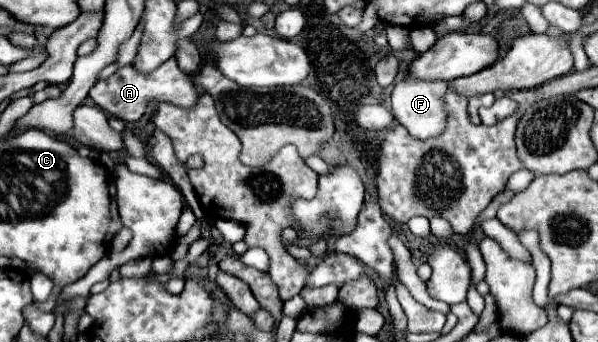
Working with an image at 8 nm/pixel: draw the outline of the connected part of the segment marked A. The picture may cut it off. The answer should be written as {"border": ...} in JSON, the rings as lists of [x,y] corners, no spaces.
{"border":[[[168,59],[158,69],[148,71],[148,73],[140,73],[132,65],[120,67],[108,79],[98,81],[90,89],[90,97],[100,109],[114,115],[116,119],[122,119],[124,123],[134,123],[146,113],[146,107],[152,101],[166,101],[166,103],[174,103],[178,107],[192,107],[196,103],[196,99],[198,99],[198,93],[194,89],[192,77],[186,75],[184,71],[180,71],[176,59]]]}

